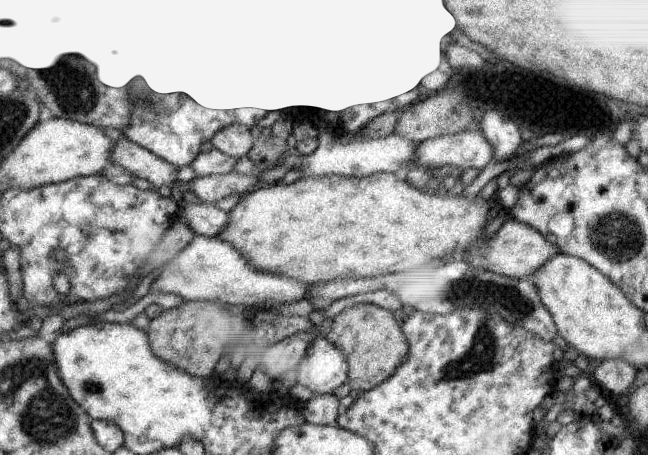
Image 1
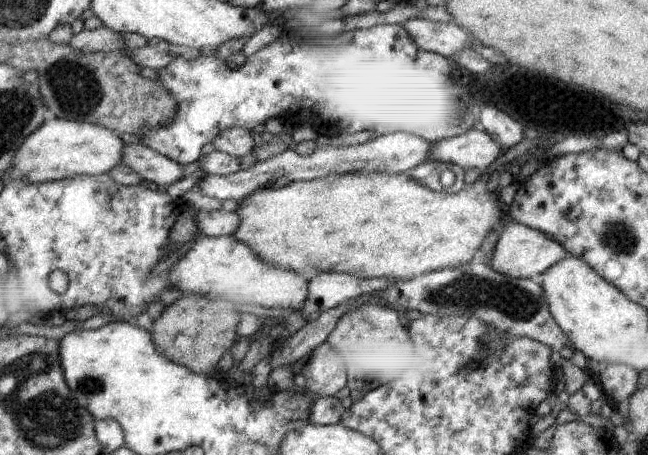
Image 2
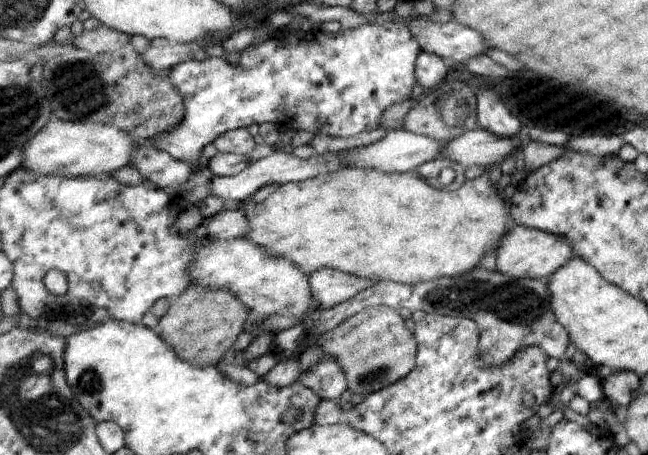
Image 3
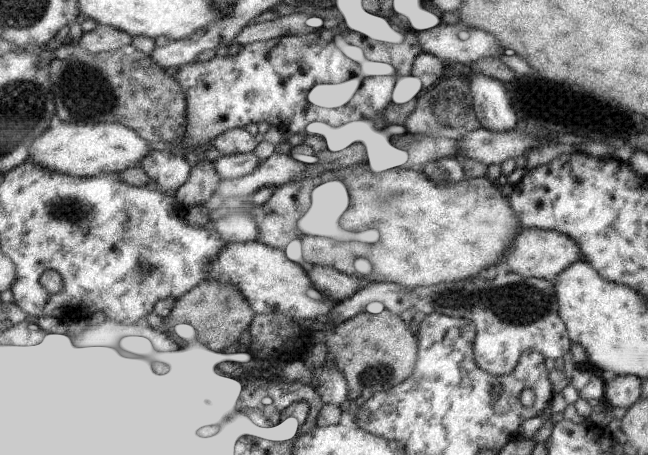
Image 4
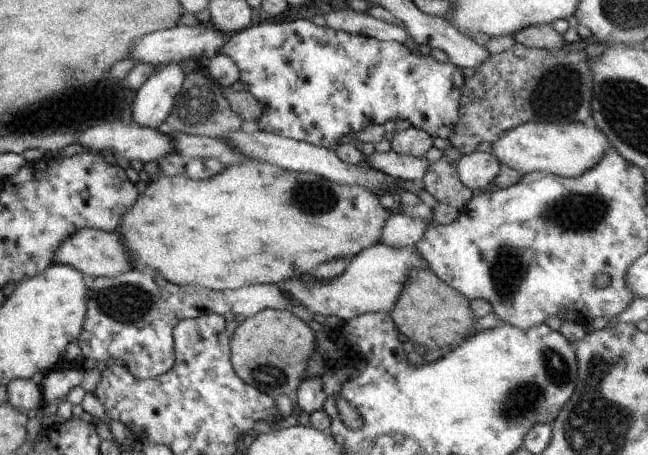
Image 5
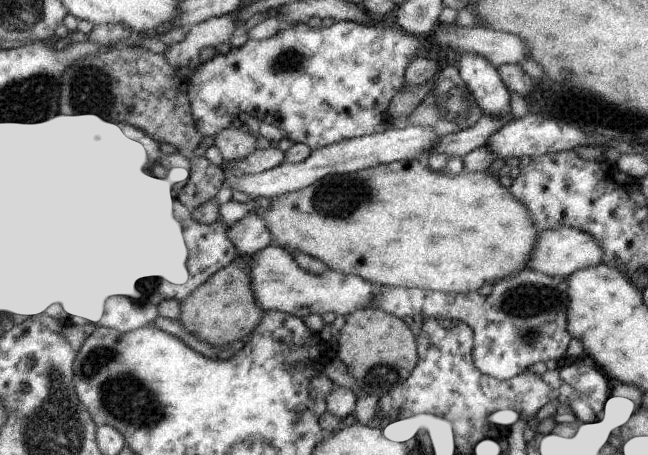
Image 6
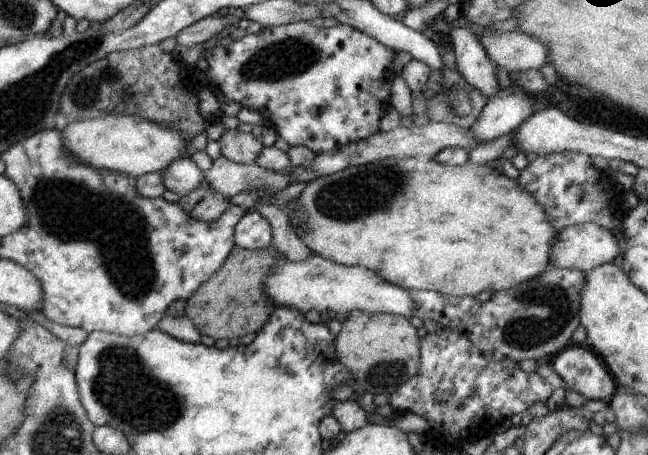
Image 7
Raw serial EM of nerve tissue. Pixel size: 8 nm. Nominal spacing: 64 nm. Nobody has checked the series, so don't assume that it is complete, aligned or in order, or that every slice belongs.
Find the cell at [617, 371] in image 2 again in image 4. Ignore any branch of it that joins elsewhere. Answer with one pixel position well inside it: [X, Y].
[623, 391]

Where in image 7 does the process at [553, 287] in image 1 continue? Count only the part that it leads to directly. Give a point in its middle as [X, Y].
[646, 345]

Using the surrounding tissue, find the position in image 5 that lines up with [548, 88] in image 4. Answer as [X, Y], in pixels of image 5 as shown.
[99, 88]

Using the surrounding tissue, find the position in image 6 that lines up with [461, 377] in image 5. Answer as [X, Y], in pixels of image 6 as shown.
[186, 377]

